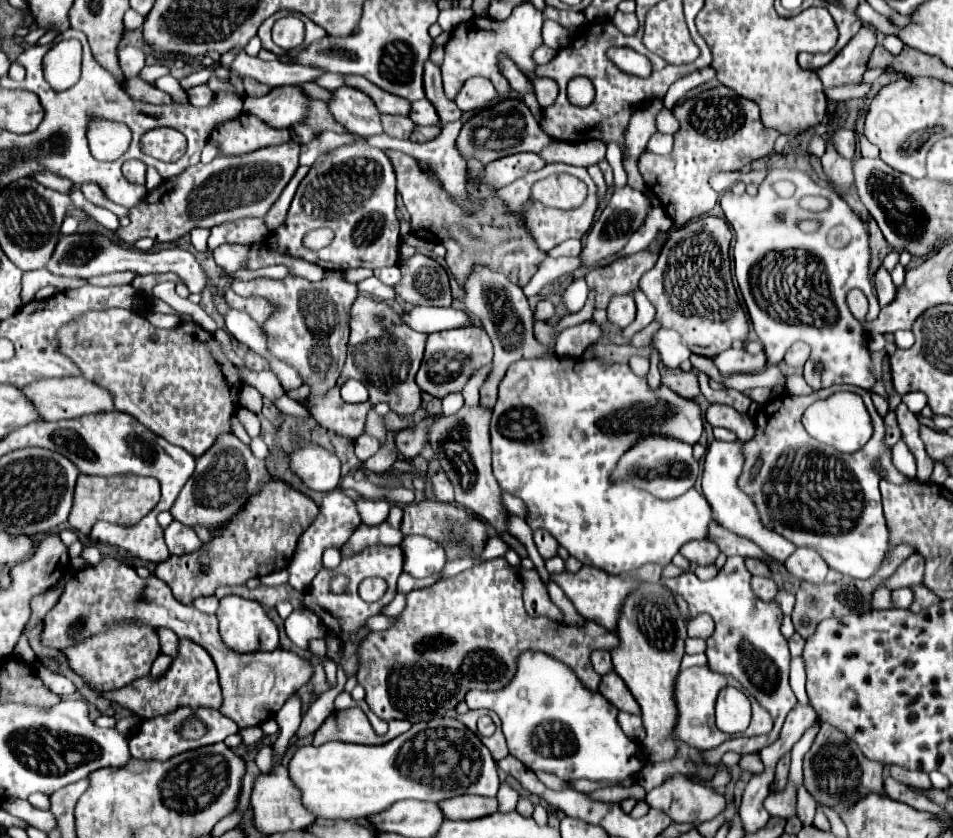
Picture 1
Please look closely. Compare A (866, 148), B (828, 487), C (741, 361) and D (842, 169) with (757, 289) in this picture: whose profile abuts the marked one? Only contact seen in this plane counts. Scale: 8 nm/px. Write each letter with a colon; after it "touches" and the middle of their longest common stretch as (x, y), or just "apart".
A: apart
B: touches (861, 387)
C: touches (766, 358)
D: touches (833, 187)

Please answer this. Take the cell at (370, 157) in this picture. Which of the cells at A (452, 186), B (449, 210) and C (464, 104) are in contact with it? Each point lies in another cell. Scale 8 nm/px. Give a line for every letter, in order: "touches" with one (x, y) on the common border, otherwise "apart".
A: touches (371, 144)
B: touches (393, 170)
C: apart

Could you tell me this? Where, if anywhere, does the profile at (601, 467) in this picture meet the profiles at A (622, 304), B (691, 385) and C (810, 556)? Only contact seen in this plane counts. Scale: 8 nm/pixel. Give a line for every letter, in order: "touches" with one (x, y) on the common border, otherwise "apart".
A: apart
B: touches (677, 393)
C: apart

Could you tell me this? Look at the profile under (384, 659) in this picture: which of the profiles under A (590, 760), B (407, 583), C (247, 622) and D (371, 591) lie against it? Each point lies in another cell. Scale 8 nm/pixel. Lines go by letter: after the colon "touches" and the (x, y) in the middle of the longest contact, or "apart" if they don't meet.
A: touches (516, 667)
B: touches (422, 587)
C: apart
D: apart

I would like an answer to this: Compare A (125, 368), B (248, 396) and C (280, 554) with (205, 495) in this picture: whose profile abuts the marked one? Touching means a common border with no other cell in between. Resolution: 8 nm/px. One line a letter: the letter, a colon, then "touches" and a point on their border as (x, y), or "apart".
A: touches (212, 443)
B: apart
C: touches (242, 507)

